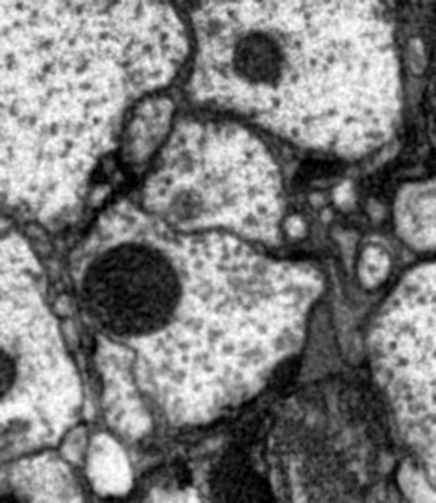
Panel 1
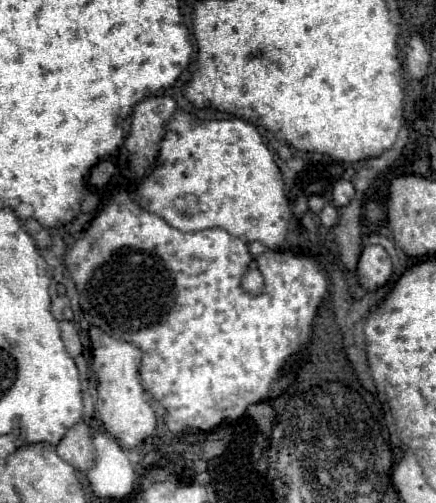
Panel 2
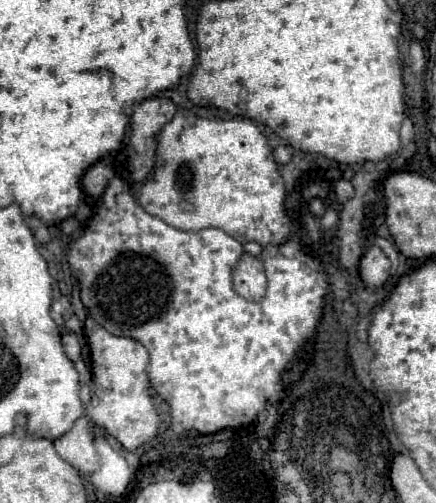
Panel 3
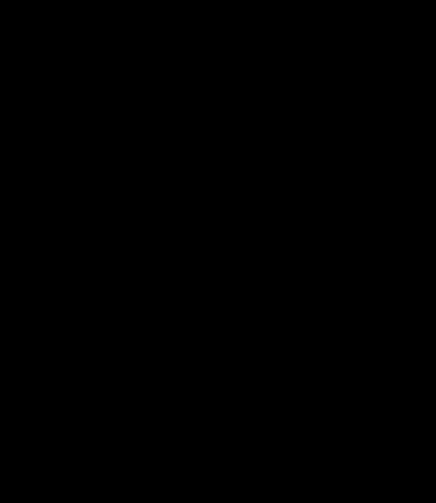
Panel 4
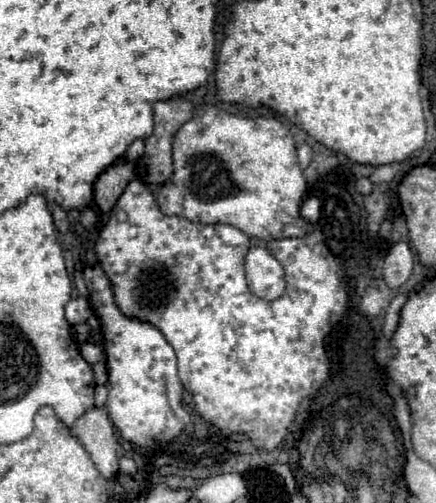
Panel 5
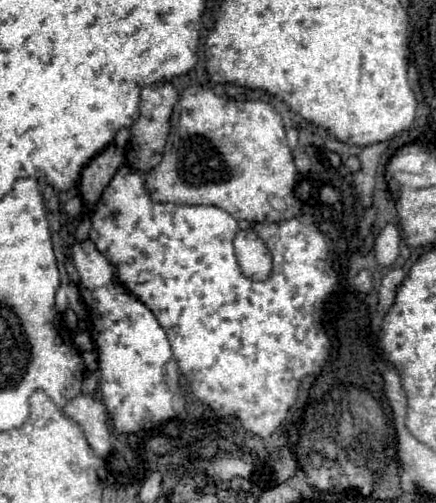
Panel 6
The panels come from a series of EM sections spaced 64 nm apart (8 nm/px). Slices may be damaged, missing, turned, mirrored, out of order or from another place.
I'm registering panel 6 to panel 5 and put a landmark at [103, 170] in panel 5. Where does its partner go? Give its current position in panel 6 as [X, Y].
[91, 155]

